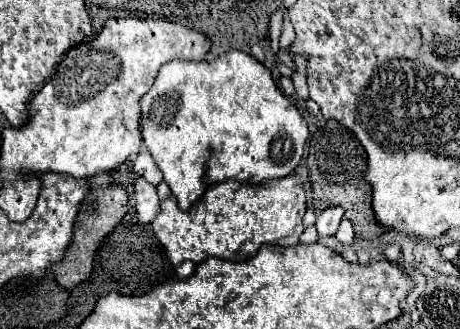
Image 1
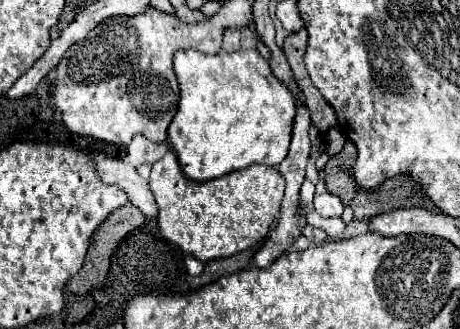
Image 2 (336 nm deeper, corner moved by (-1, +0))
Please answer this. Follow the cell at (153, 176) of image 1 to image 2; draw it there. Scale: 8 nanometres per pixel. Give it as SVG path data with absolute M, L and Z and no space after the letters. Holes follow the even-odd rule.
M135 135L133 141L127 147L127 161L135 167L139 165L153 165L159 161L159 157L163 157L167 153L167 145L165 143L153 143L149 139L145 139L143 135Z

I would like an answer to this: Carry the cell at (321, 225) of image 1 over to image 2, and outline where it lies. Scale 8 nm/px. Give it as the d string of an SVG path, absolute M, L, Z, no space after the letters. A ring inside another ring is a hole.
M323 193L323 195L317 195L315 197L315 211L321 215L321 217L339 217L343 213L343 203L337 195L331 195L331 193Z

